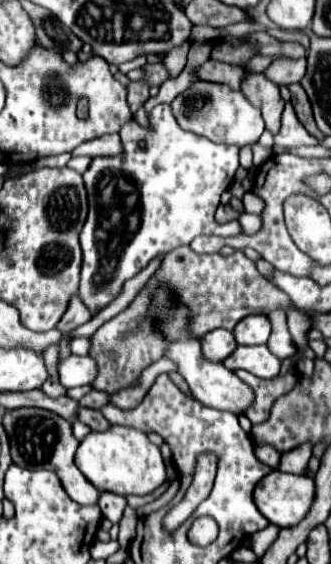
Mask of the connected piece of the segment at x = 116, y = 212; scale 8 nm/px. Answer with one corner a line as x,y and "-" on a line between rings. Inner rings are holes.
158,104
148,112
148,128
142,128
134,118
128,120
122,130
122,156
92,158
88,170
82,174
88,192
88,218
80,232
82,246
82,280
80,294
92,314
108,306
122,290
122,284
138,274
154,256
174,250
178,244
190,244
200,234
236,236
240,226
216,224
214,212
220,204
220,194
230,188
238,170
240,148
214,144
208,138
186,132
178,126
168,104
-
144,142
144,148
138,146

